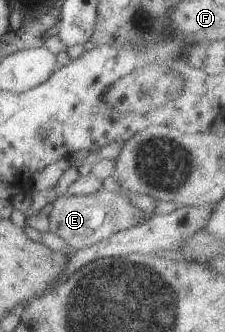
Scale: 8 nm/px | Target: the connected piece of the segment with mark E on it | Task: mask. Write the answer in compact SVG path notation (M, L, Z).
M101 189L94 194L82 196L63 194L51 204L48 229L53 235L60 237L73 251L90 247L94 243L108 239L118 231L134 227L147 219L147 213L138 209L139 207L134 205L126 195L120 195L118 190L108 192Z

